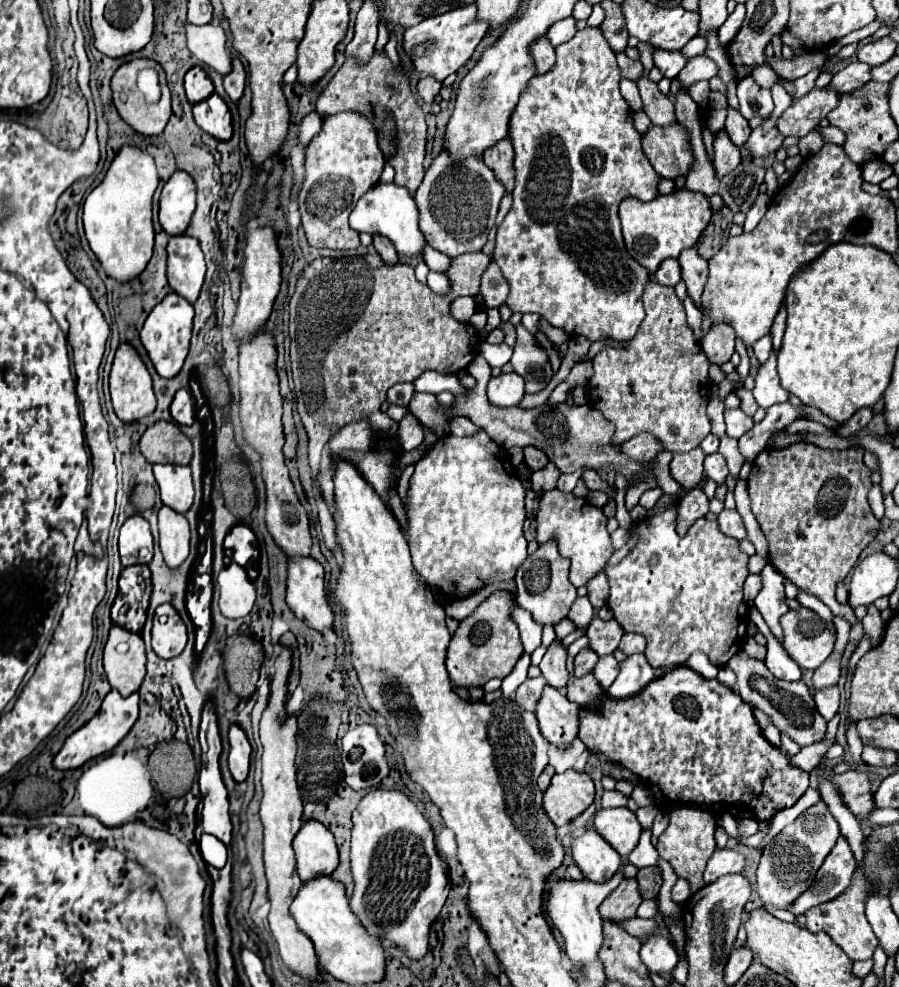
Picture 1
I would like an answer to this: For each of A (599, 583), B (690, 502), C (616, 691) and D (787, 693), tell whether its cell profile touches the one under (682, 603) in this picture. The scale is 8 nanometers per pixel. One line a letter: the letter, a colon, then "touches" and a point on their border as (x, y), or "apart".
A: touches (609, 586)
B: touches (676, 523)
C: touches (648, 662)
D: touches (732, 656)

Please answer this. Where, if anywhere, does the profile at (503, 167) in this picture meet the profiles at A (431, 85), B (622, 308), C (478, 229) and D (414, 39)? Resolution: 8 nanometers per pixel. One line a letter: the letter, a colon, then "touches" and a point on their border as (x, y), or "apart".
A: apart
B: touches (513, 163)
C: touches (494, 174)
D: apart

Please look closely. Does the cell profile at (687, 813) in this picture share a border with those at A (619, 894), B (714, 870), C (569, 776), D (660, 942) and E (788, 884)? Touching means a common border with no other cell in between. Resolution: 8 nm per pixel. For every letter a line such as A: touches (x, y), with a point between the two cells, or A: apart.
A: apart
B: touches (706, 865)
C: apart
D: apart
E: apart

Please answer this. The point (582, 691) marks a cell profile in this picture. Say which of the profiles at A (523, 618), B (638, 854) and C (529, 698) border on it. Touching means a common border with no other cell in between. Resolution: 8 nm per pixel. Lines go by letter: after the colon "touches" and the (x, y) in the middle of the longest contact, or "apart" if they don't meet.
A: apart
B: apart
C: apart

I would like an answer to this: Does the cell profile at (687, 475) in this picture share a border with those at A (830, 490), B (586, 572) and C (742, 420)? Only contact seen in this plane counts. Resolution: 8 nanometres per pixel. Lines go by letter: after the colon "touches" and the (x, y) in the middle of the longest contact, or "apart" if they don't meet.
A: apart
B: apart
C: apart

